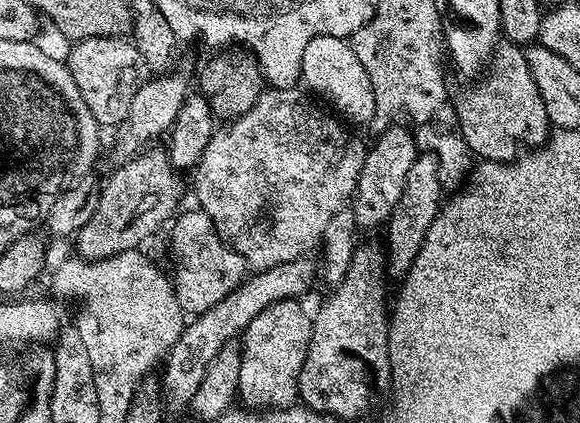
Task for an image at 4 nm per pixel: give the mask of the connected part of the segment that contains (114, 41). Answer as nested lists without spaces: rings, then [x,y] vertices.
[[[127,36],[91,37],[75,42],[71,48],[66,56],[68,70],[78,91],[82,91],[82,99],[86,99],[86,107],[90,107],[97,125],[115,127],[122,124],[138,87],[142,87],[150,77],[142,51],[138,51],[135,41]]]

